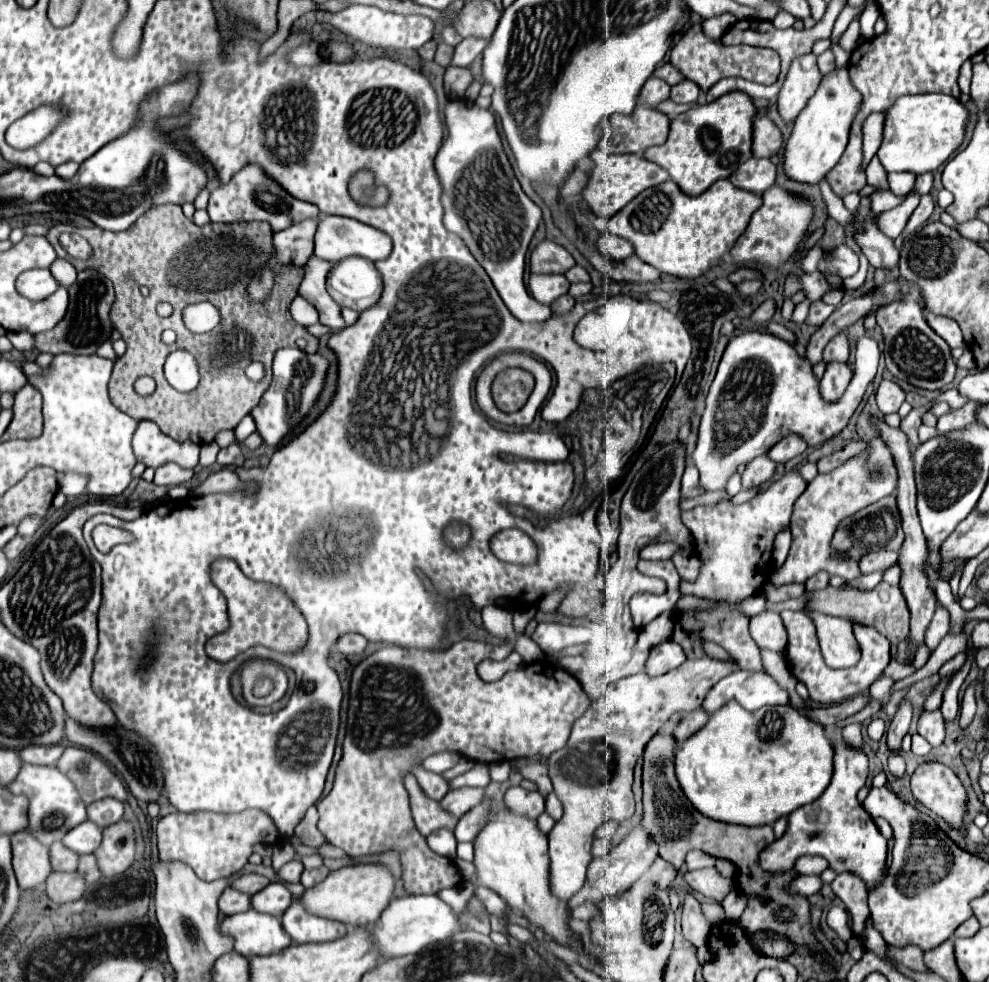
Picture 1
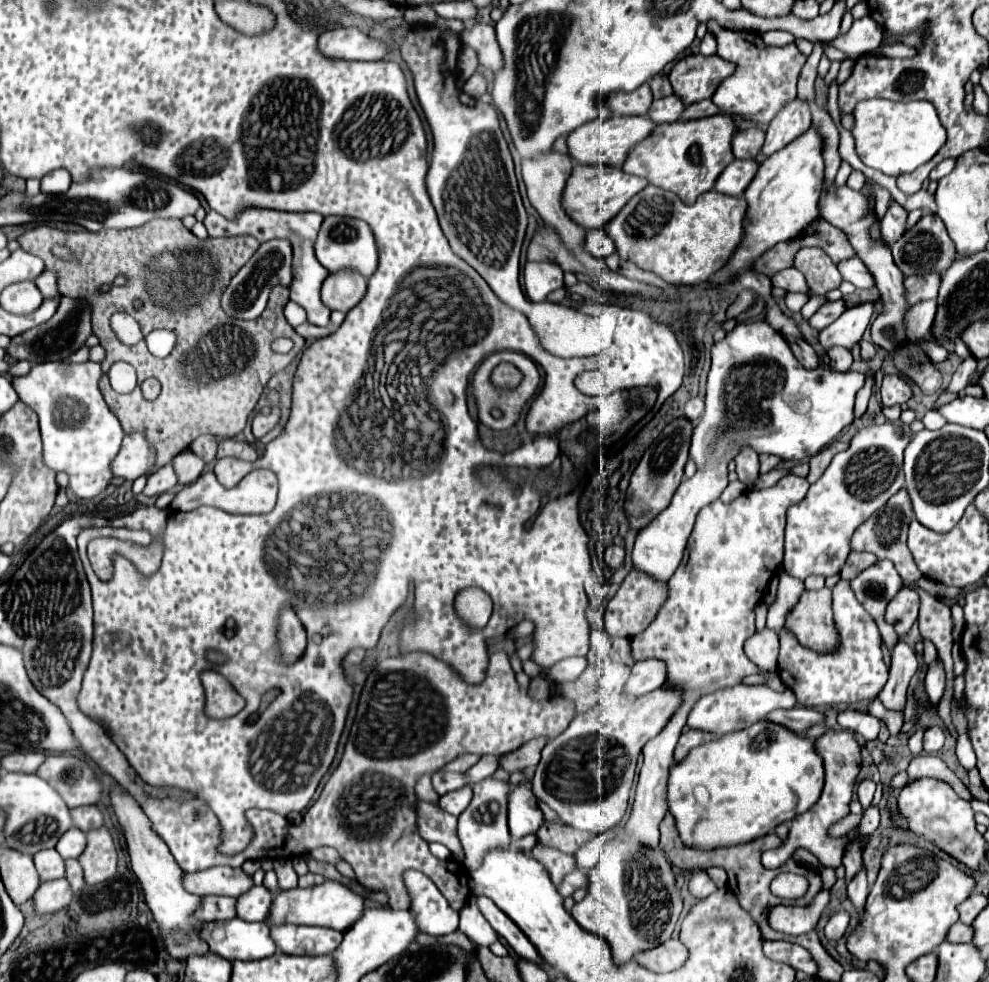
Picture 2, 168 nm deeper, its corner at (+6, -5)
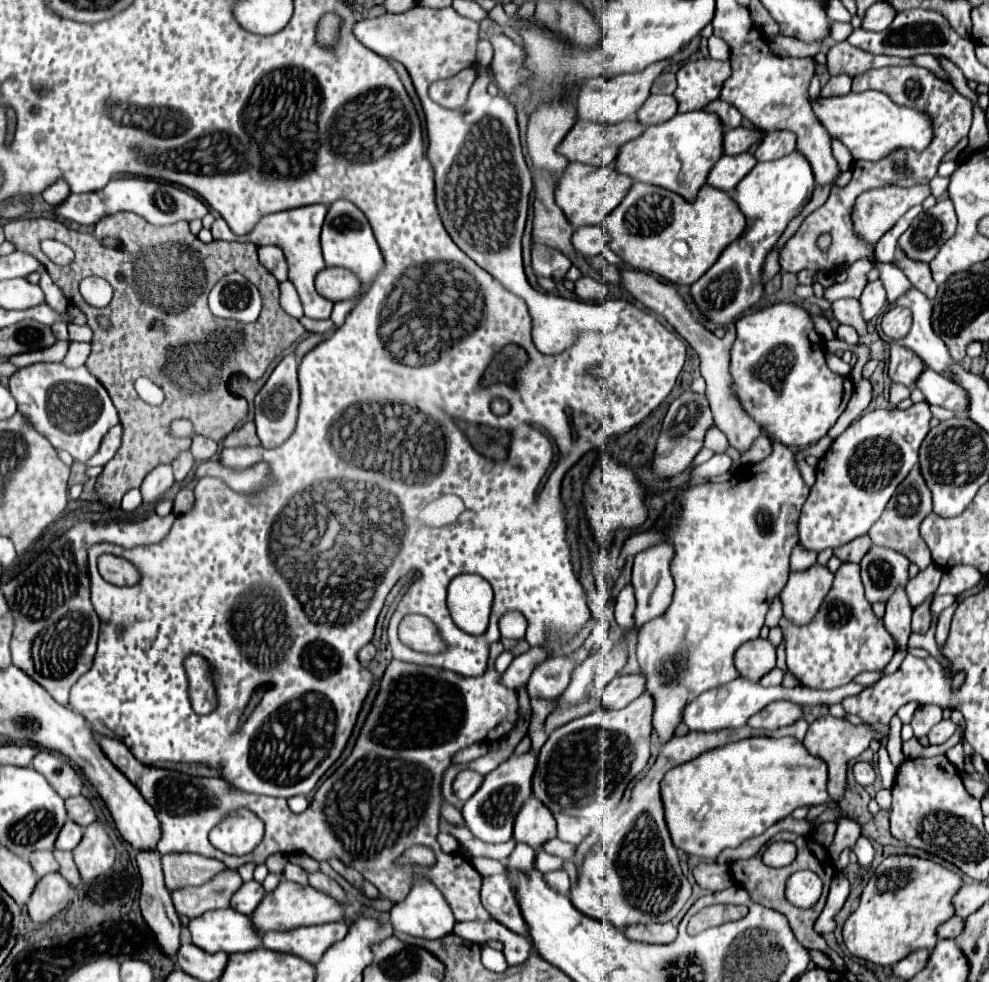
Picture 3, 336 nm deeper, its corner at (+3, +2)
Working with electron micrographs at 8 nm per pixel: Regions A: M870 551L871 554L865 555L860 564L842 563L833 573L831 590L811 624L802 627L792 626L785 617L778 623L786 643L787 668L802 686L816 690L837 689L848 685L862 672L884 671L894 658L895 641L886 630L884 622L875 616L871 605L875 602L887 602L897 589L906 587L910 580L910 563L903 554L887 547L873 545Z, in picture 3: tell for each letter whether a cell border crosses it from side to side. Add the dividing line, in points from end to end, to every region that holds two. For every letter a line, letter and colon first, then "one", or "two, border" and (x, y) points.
A: two, border (860, 564), (859, 576), (863, 586), (863, 594), (871, 604)

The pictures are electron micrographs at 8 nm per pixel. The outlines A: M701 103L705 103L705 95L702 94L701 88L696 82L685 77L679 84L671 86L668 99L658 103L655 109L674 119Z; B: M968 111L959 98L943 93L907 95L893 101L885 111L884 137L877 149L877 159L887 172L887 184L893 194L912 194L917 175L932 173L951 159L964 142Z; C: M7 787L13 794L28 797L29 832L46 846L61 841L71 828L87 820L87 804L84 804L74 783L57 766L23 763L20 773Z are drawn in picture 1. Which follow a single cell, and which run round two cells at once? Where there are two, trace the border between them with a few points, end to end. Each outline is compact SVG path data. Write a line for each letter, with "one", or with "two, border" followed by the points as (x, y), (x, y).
A: two, border (702, 94), (693, 103), (678, 103), (668, 97)
B: two, border (887, 173), (911, 171), (916, 175)
C: one

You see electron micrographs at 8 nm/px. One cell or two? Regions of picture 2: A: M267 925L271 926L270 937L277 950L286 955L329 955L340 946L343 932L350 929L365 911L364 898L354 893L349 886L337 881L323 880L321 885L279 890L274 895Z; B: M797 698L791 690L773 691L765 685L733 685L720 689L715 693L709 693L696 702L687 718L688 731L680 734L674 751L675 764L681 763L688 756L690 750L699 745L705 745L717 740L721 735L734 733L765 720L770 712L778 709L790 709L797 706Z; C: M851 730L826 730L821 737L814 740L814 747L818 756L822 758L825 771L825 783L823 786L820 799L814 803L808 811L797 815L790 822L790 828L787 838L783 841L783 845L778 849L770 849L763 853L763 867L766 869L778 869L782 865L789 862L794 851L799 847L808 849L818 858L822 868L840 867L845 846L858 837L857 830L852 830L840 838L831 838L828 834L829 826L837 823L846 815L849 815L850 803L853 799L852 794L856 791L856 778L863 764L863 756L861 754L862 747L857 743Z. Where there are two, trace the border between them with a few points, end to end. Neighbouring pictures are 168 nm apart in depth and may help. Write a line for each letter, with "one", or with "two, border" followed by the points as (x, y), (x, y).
A: two, border (271, 926), (285, 923), (305, 924), (335, 928), (342, 932)
B: two, border (688, 728), (709, 731), (717, 737)
C: one

